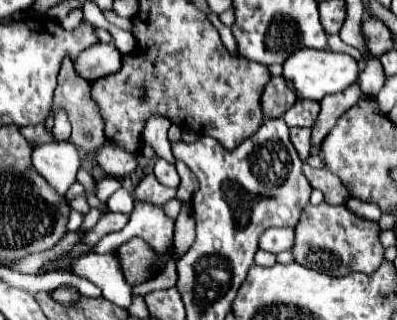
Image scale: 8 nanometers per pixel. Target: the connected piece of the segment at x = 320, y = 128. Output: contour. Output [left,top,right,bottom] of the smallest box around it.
[311,82,363,146]

